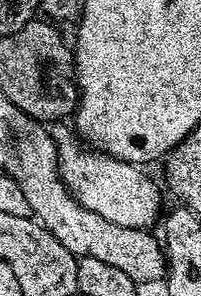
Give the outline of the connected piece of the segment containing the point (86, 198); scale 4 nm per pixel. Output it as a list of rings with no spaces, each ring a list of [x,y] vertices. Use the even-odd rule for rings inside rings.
[[[74,133],[58,135],[59,147],[59,175],[67,190],[85,208],[91,212],[97,212],[97,216],[105,216],[109,224],[121,224],[121,228],[133,228],[134,230],[147,230],[160,217],[159,214],[159,190],[155,187],[146,169],[140,168],[133,162],[122,162],[113,156],[103,153],[102,150],[88,148]]]

